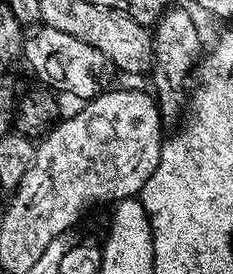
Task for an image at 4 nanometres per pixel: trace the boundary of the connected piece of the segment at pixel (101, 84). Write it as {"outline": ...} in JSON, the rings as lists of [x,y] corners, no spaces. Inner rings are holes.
{"outline":[[[42,25],[36,27],[32,35],[31,33],[24,39],[23,55],[24,61],[27,60],[32,70],[39,76],[40,83],[50,86],[58,93],[69,94],[75,98],[79,98],[81,102],[86,102],[100,96],[103,92],[108,91],[113,85],[113,76],[117,74],[117,69],[111,59],[96,47],[89,46],[88,43],[81,42],[80,39],[73,38],[71,34],[65,34],[61,30],[53,30],[52,27]]]}

